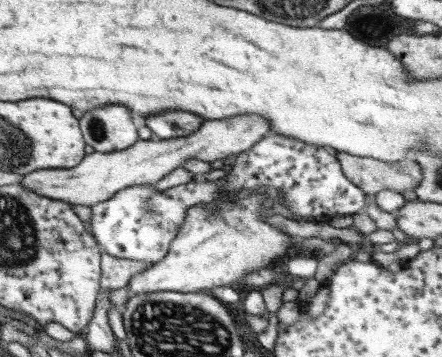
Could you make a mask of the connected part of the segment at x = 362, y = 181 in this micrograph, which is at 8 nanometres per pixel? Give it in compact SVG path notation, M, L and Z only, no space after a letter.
M336 151L335 155L341 163L344 176L368 195L376 195L383 189L402 194L406 190L415 189L422 182L420 164L411 158L386 163L341 151Z

